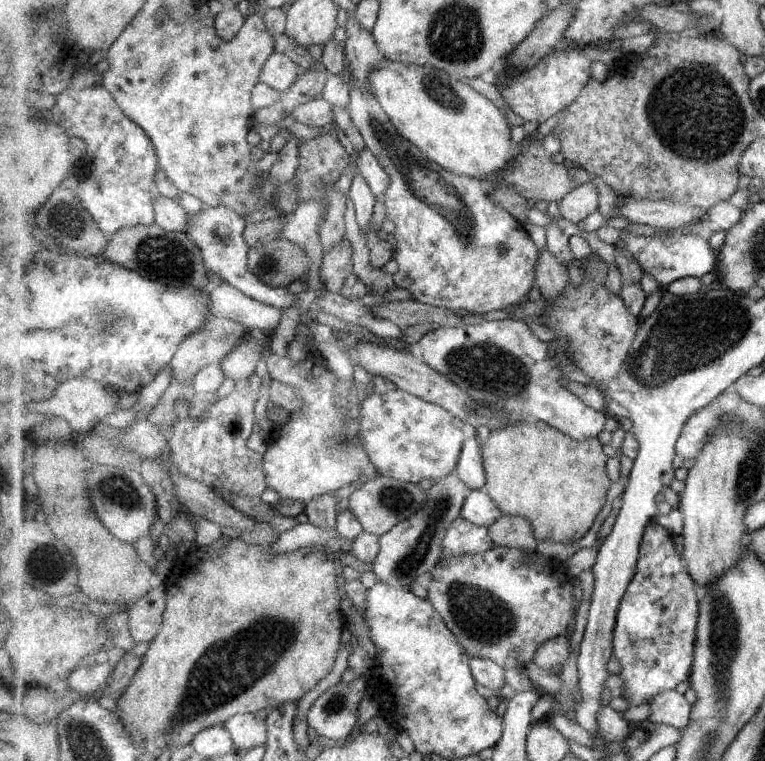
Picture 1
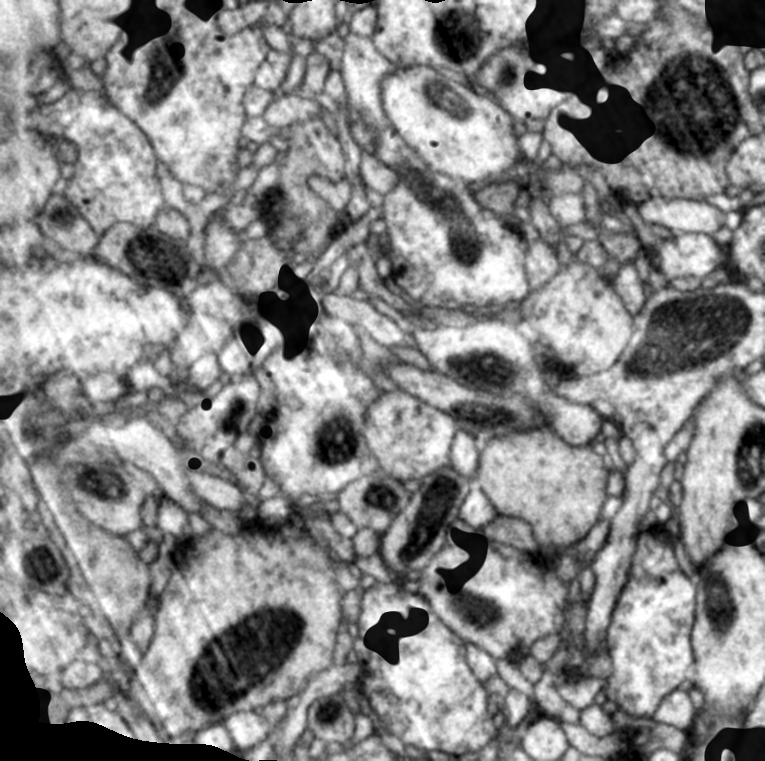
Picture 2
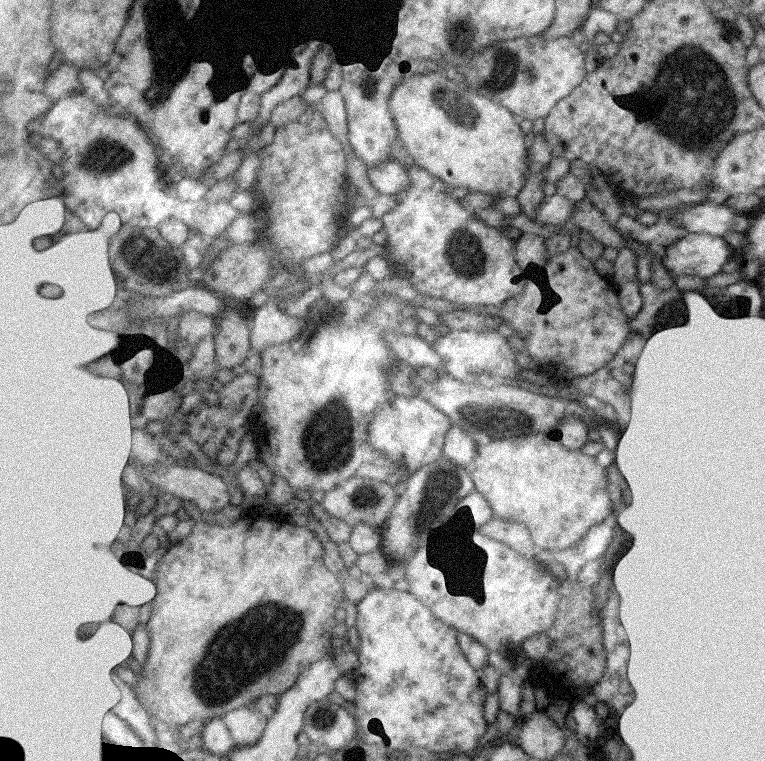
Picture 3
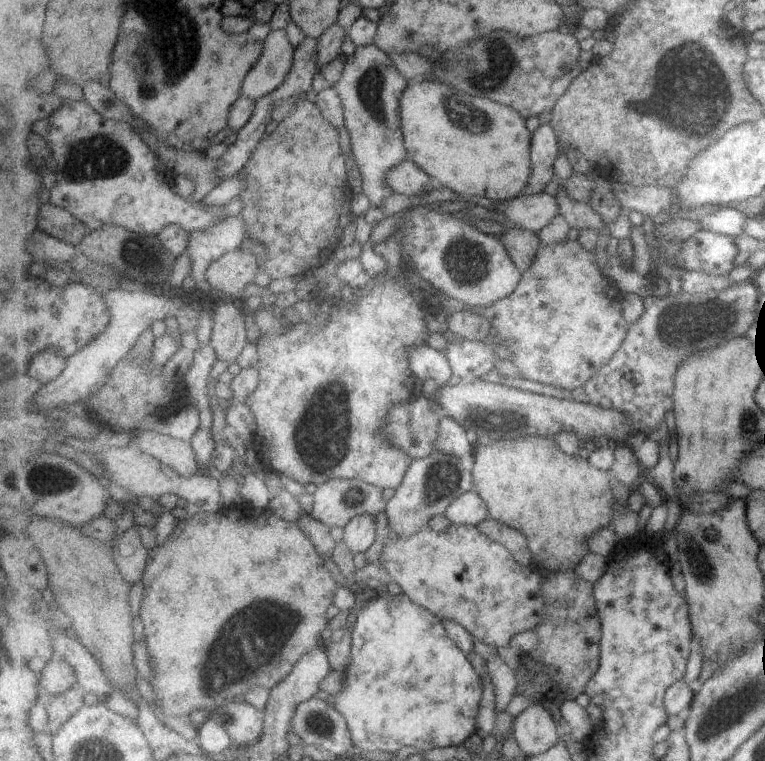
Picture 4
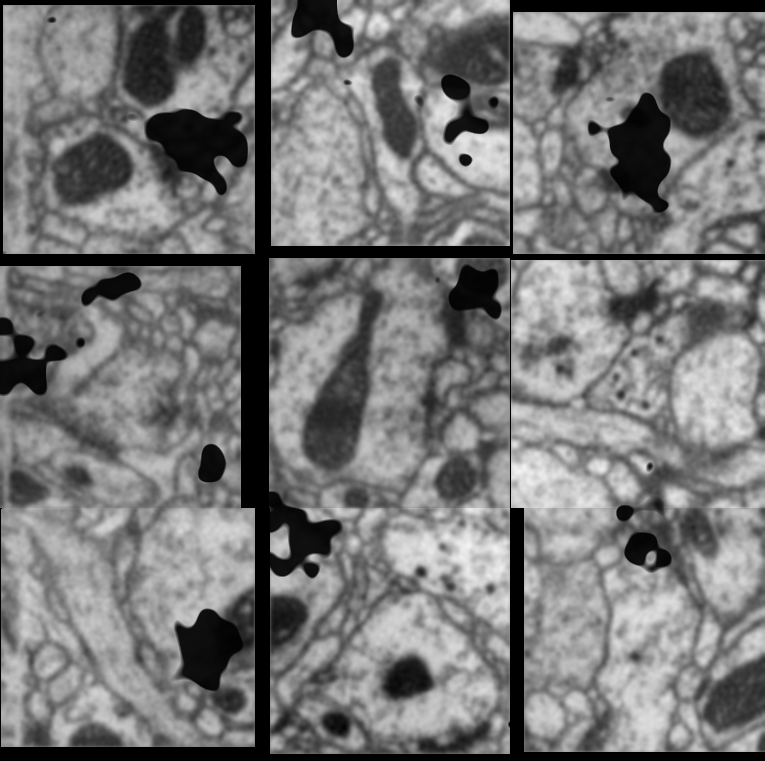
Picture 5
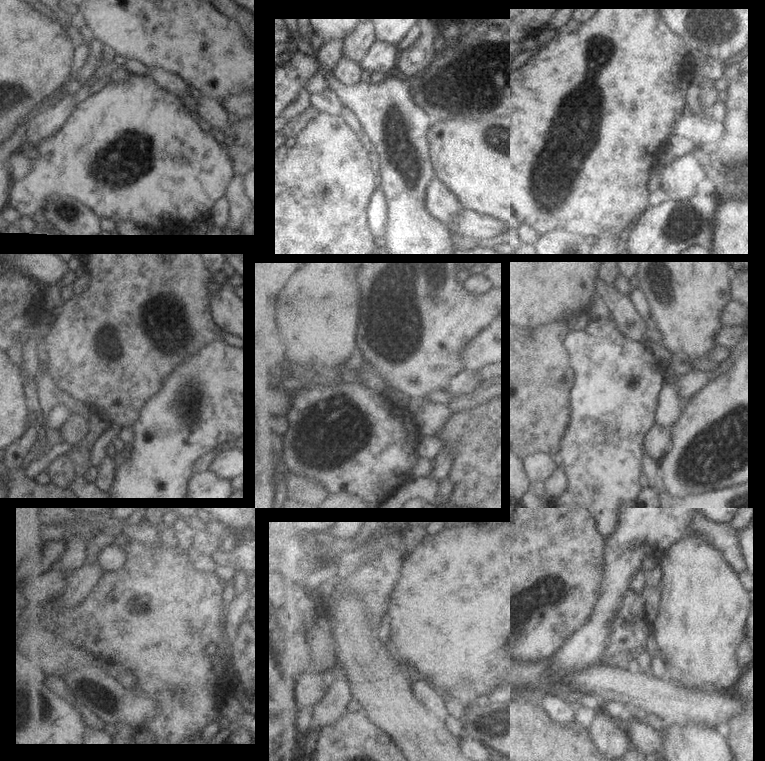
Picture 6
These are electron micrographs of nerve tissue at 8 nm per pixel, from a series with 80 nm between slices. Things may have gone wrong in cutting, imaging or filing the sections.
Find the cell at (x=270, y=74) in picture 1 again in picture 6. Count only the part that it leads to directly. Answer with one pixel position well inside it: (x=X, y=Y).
(x=496, y=343)

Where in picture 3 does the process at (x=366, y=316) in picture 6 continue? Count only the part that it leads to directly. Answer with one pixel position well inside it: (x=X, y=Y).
(x=183, y=79)

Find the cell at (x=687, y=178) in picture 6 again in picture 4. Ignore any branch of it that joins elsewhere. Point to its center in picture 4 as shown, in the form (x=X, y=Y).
(x=453, y=439)

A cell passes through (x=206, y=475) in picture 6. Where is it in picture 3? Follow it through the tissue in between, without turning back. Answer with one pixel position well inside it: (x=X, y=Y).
(x=702, y=255)

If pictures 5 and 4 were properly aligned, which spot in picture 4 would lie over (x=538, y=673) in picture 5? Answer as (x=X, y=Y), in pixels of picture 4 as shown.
(x=524, y=683)

